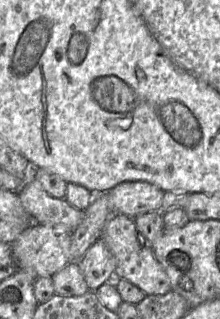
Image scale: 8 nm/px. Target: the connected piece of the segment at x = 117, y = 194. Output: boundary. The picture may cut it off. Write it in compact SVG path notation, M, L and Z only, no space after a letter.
M129 181L108 192L108 207L112 214L131 218L151 211L161 211L164 191L145 181Z

